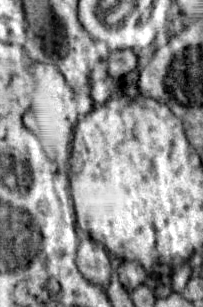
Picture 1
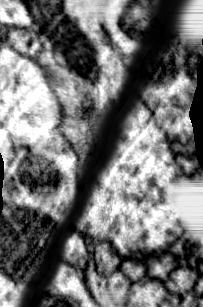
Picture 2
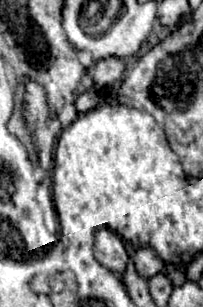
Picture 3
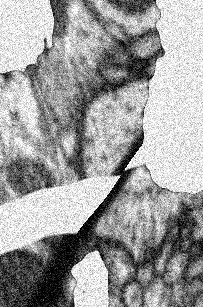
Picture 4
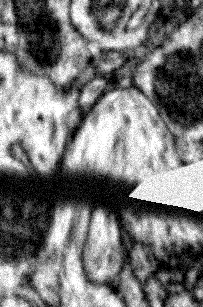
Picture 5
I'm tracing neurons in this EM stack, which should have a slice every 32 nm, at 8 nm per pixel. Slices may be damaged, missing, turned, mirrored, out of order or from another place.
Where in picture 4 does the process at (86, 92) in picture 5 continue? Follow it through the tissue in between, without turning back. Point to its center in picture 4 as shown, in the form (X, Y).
(119, 75)

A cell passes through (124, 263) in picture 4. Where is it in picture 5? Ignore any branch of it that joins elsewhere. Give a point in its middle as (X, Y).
(144, 262)

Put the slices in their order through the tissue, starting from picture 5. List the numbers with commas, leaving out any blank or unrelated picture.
5, 1, 3, 2, 4

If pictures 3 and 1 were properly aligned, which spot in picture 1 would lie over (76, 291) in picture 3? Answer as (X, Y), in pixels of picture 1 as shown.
(59, 300)

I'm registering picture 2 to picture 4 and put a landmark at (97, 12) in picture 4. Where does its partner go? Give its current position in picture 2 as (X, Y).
(120, 52)

